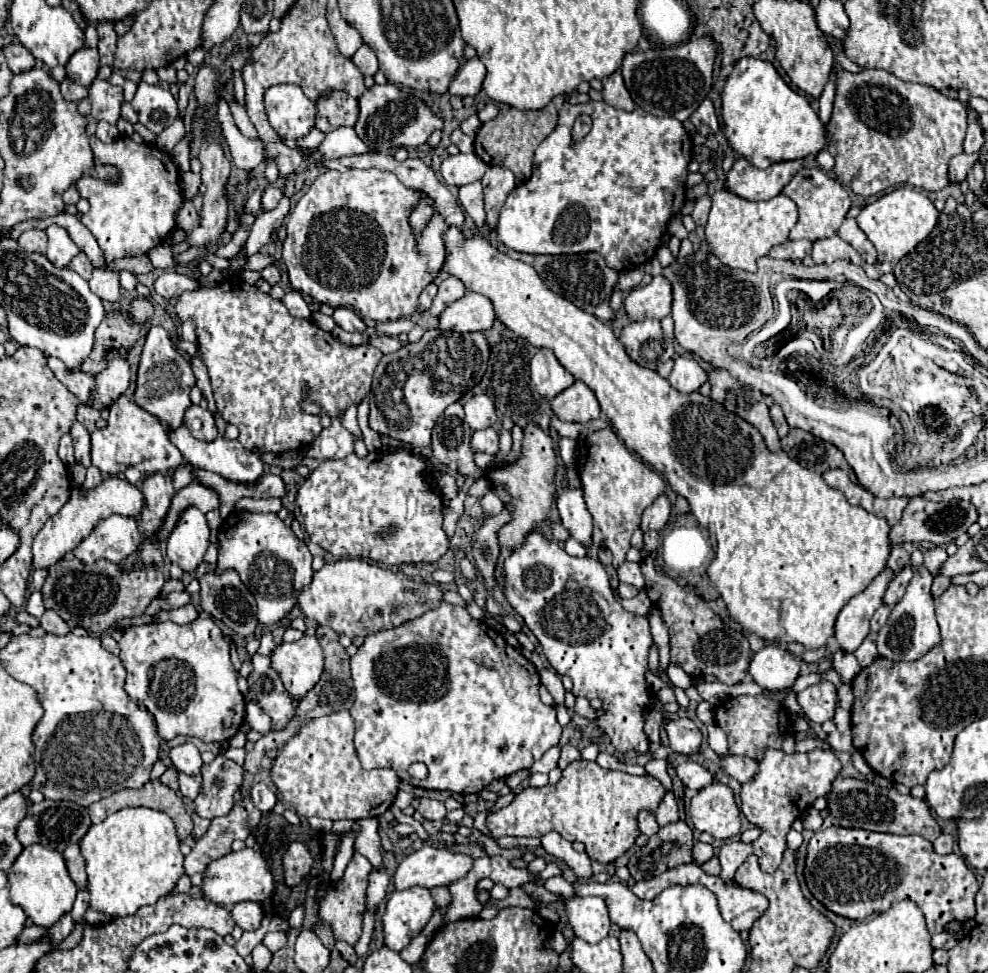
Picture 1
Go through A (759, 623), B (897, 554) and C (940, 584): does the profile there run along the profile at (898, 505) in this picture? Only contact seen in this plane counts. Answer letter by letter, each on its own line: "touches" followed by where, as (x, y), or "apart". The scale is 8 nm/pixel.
A: touches (883, 518)
B: apart
C: apart

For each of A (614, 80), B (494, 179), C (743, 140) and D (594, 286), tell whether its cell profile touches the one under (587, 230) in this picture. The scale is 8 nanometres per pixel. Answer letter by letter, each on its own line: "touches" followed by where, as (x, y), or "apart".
A: touches (617, 106)
B: touches (503, 205)
C: apart
D: touches (564, 254)

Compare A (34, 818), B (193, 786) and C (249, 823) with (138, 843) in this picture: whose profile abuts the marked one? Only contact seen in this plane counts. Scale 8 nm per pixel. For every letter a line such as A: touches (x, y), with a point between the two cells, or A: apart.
A: touches (85, 833)
B: apart
C: touches (182, 864)

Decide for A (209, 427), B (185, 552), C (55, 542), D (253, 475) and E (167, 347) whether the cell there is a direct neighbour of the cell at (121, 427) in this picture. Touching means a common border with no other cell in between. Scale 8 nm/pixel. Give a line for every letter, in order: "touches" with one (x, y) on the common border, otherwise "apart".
A: apart
B: apart
C: touches (112, 474)
D: touches (175, 444)
E: touches (150, 414)

